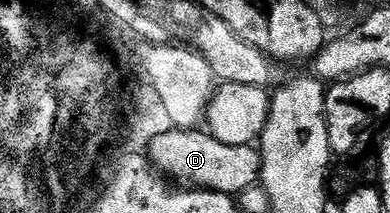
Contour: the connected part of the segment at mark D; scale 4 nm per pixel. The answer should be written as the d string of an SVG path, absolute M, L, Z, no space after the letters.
M167 127L162 134L152 138L144 148L149 164L163 178L179 186L214 189L217 193L237 195L259 180L258 150L253 144L220 143L220 139L211 137L209 132L199 129Z

